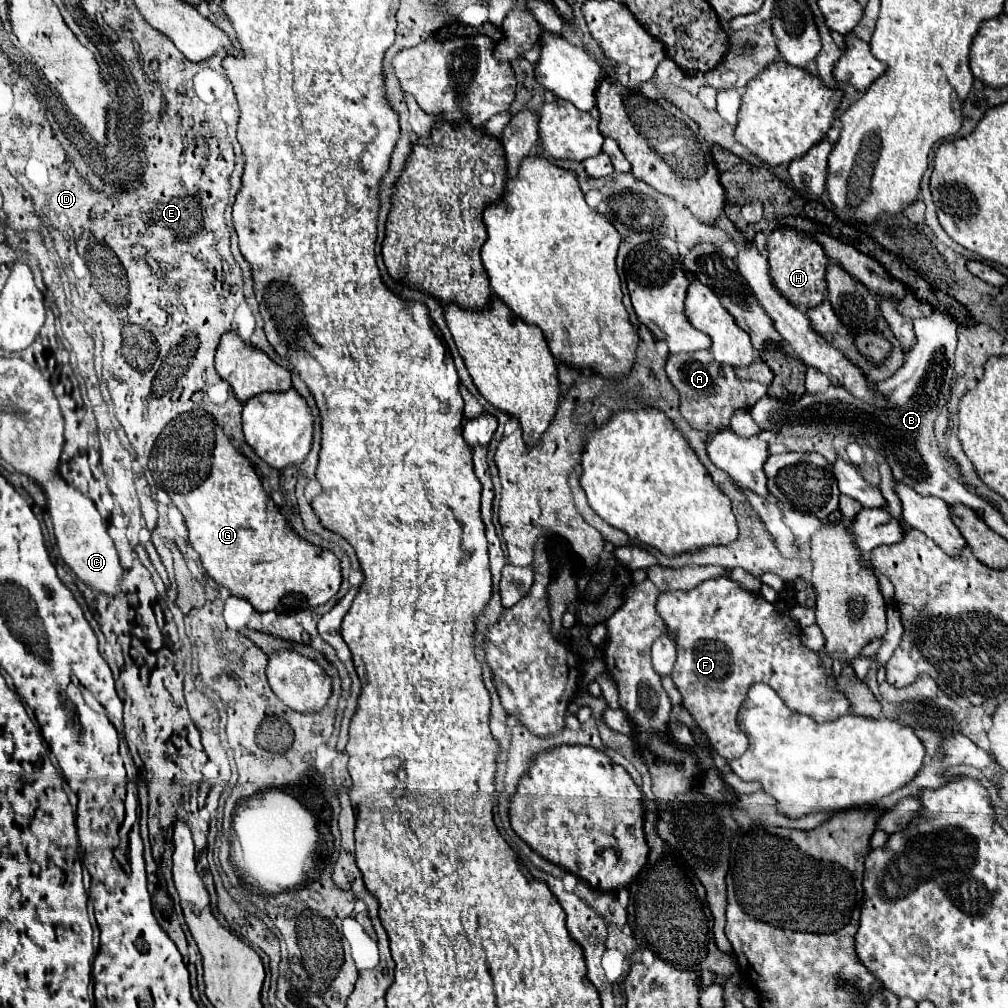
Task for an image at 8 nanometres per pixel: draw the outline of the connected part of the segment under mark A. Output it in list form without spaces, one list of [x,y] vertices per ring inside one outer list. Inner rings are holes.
[[[708,350],[670,354],[666,360],[666,374],[680,394],[680,412],[684,420],[702,434],[708,434],[714,428],[708,426],[708,422],[720,422],[718,426],[728,424],[734,410],[748,410],[768,390],[758,382],[738,380],[734,368],[712,360],[712,354]]]

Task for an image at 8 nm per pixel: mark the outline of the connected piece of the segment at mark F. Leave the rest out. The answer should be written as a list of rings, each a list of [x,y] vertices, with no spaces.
[[[728,572],[718,578],[704,580],[700,586],[688,592],[660,592],[656,600],[656,612],[666,626],[666,634],[676,640],[676,666],[672,680],[684,698],[682,704],[722,758],[732,760],[742,756],[748,748],[746,736],[736,726],[736,714],[742,700],[746,698],[748,688],[756,682],[774,688],[792,712],[810,716],[818,724],[824,720],[832,722],[848,714],[848,700],[828,686],[826,674],[818,664],[818,654],[802,644],[800,626],[796,628],[796,622],[788,614],[778,612],[758,592],[750,594],[744,590],[738,582],[732,580]]]

